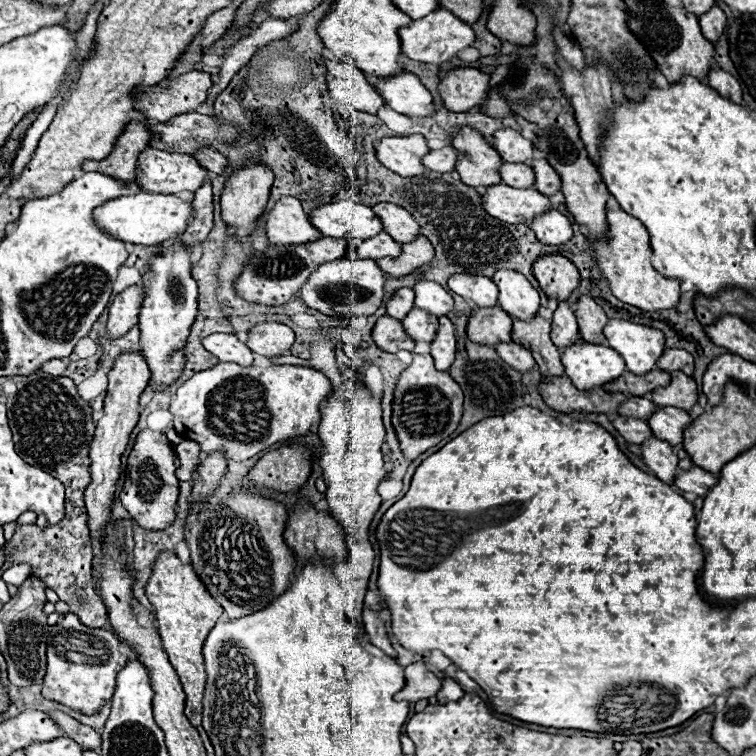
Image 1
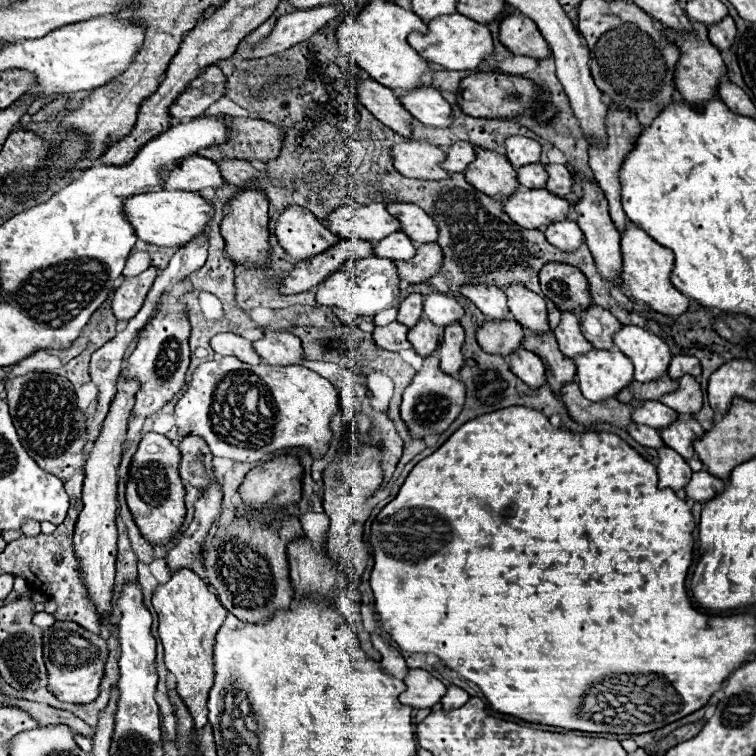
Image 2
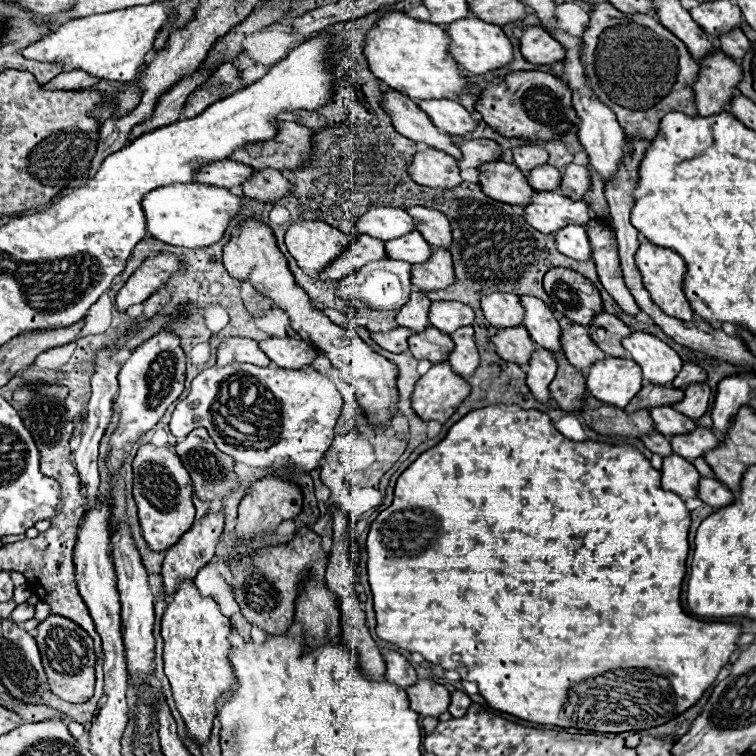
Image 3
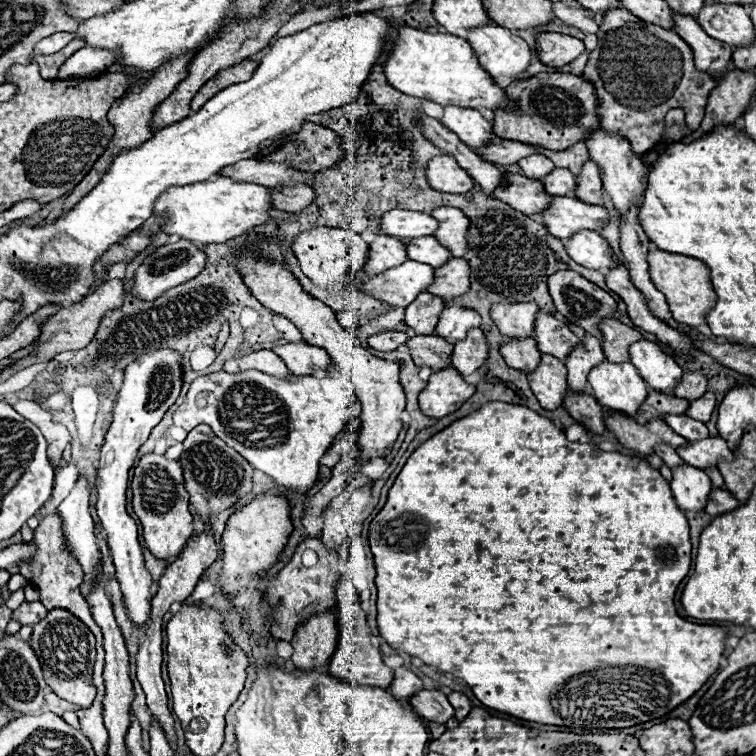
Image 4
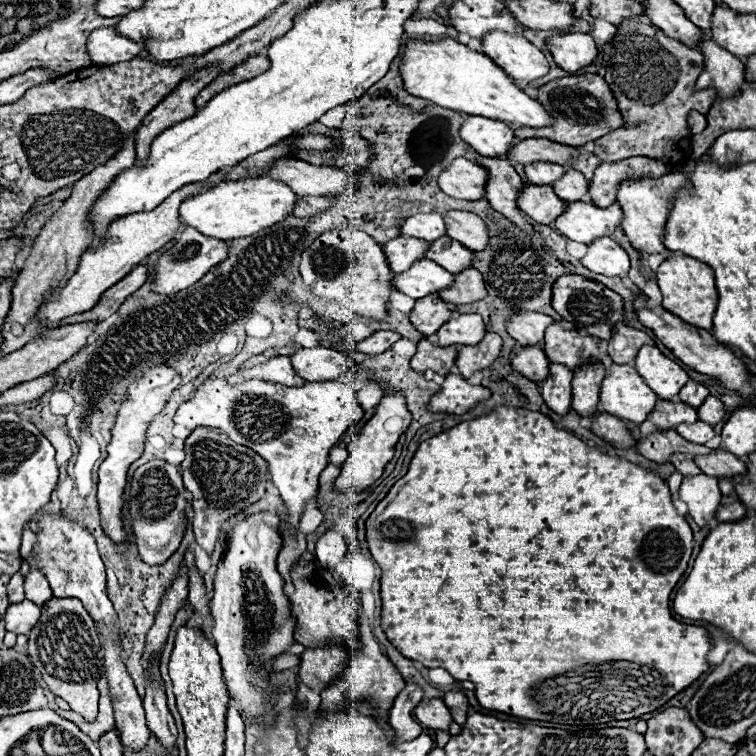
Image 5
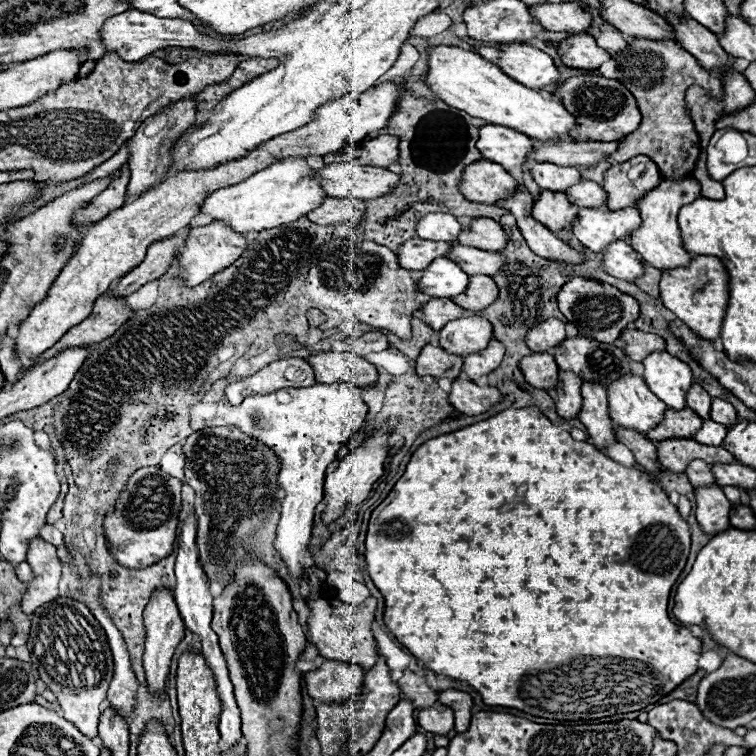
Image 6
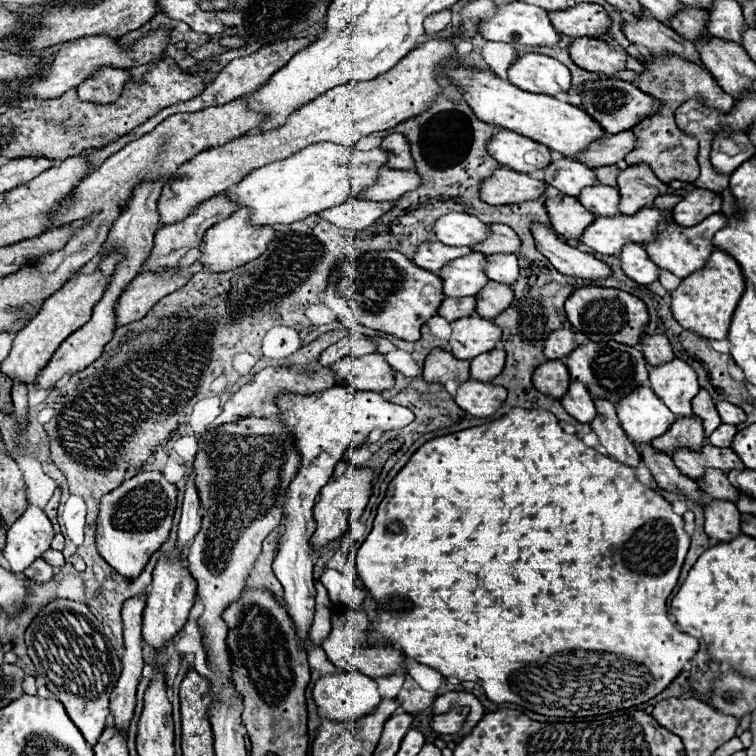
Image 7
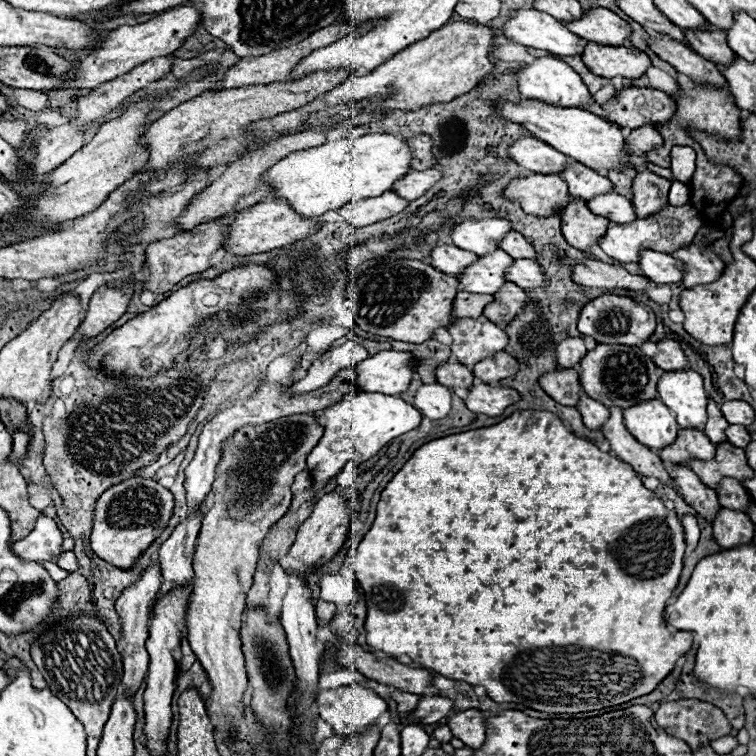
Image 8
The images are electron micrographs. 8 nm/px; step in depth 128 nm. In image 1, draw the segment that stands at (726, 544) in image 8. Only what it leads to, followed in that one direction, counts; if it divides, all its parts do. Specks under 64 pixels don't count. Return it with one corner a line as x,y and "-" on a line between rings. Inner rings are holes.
650,438
642,444
642,460
668,486
672,486
674,478
680,474
678,456
674,454
674,448
666,442
660,442
658,438

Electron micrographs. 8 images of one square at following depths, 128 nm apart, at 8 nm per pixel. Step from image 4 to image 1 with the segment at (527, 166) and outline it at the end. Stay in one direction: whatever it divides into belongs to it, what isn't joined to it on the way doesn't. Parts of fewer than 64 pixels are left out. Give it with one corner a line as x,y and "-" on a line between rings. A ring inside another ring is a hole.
510,128
496,130
494,140
496,140
494,148
498,150
498,154
502,156
504,162
522,164
532,158
532,152
534,152
532,142
522,138
522,134
518,130
510,130

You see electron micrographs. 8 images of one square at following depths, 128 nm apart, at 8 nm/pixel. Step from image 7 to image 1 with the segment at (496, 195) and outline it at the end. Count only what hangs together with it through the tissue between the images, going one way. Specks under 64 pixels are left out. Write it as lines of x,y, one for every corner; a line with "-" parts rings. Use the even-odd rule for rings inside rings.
420,134
382,138
374,144
378,160
400,176
418,176
426,172
422,158
430,152
426,140

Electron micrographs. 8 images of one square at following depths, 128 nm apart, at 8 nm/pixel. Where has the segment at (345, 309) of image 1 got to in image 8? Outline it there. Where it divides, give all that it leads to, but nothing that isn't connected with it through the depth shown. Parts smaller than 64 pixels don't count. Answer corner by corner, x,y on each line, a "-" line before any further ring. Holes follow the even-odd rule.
504,250
482,256
478,262
470,264
456,278
460,280
458,290
468,290
474,294
496,294
500,286
508,282
506,270
514,264
514,258

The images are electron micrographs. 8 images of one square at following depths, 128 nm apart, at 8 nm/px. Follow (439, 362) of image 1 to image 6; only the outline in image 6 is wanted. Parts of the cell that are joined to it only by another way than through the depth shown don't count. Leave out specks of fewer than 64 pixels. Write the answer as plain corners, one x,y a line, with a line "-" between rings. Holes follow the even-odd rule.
494,338
486,350
464,358
462,372
470,380
478,380
480,376
488,376
490,372
494,372
498,368
498,364
502,362
502,356
504,356
504,346

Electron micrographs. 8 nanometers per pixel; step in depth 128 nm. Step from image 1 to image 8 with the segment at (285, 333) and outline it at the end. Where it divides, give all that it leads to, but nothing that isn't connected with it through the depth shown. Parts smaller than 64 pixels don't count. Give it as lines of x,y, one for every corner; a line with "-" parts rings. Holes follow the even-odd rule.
382,350
352,368
356,368
358,384
364,392
382,392
392,396
408,390
416,372
416,360
410,352

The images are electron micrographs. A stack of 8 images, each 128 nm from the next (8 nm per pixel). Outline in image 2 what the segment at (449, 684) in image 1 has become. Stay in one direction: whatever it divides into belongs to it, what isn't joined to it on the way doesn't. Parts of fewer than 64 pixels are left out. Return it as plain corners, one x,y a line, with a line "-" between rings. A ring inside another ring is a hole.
450,686
448,692
446,692
446,696
442,698
442,706
444,706
444,710
456,710
456,708
464,706
468,700
470,700
470,696
462,688

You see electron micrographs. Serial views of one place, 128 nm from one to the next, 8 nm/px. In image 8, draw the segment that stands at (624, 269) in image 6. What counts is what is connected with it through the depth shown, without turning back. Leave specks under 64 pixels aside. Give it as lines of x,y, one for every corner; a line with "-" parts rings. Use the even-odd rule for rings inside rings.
642,250
640,274
656,284
674,284
684,278
684,262
670,254
654,254
654,250

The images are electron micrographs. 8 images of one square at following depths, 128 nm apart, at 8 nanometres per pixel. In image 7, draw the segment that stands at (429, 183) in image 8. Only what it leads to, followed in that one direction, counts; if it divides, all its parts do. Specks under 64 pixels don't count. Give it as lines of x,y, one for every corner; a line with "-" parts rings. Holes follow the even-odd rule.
386,170
386,172
380,172
378,182
370,190
364,190
358,198
376,200
376,202
382,202
382,200
398,200
406,192
416,190
420,184
422,184
422,176
418,172

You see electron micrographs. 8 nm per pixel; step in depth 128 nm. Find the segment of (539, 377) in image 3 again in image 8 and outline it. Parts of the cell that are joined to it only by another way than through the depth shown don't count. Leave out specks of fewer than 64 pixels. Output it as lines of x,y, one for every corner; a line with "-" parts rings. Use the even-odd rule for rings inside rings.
584,392
580,394
580,402
578,402
578,410
582,414
582,420
584,420
584,426
588,430
600,430
602,424
608,420
610,412
604,404
592,400
590,396
586,396

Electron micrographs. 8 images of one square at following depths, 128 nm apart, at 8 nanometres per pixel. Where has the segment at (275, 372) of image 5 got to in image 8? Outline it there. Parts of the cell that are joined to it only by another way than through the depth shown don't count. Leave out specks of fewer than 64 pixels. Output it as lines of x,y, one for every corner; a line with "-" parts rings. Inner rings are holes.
346,368
346,370
338,372
326,386
322,386
318,390
312,390
308,394
290,396
286,390
288,388
282,388
280,384
266,382
256,394
250,394
244,402
236,404
230,410
224,410
224,412
216,414
210,422
204,424
196,456
190,462
190,466
186,468
186,498
188,498
188,508
190,510
196,510
204,502
206,494
210,492
212,482
216,478
216,466
218,466
220,456
222,456
222,446
236,434
236,430
240,430
242,426
256,426
256,424
262,424
262,422
274,422
278,418
292,416
292,414
308,414
308,412
316,412
316,410
322,410
322,408
330,408
332,404
340,402
346,394
362,392
362,388
358,386
358,374
352,368

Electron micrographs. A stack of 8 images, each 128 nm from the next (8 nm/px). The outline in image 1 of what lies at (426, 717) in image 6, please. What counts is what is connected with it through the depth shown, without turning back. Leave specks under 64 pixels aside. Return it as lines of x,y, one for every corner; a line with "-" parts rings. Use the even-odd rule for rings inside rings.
414,662
404,670
406,670
406,686
394,696
396,700
418,702
438,694
442,682
430,670
426,670
424,662

